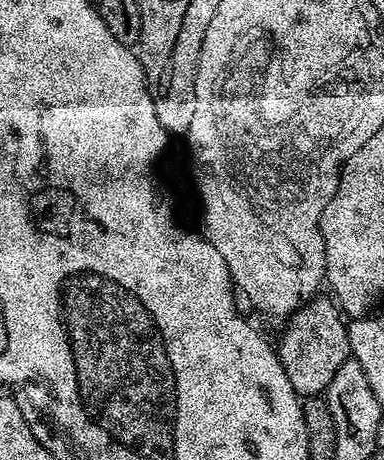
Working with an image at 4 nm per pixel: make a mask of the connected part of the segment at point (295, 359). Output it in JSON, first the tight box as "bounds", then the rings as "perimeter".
{"bounds":[277,296,351,398],"perimeter":[[[315,296],[285,322],[282,342],[277,342],[278,358],[282,360],[288,383],[298,392],[299,398],[317,397],[325,394],[328,383],[336,371],[351,356],[350,330],[347,318],[329,296]]]}

